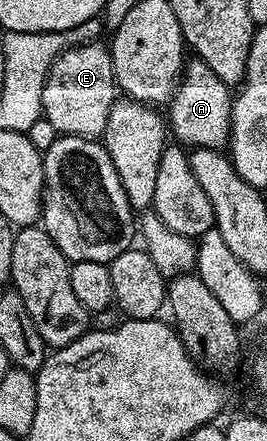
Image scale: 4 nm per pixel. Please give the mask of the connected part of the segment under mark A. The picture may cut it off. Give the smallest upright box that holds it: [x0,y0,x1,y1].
[169,57,232,151]

